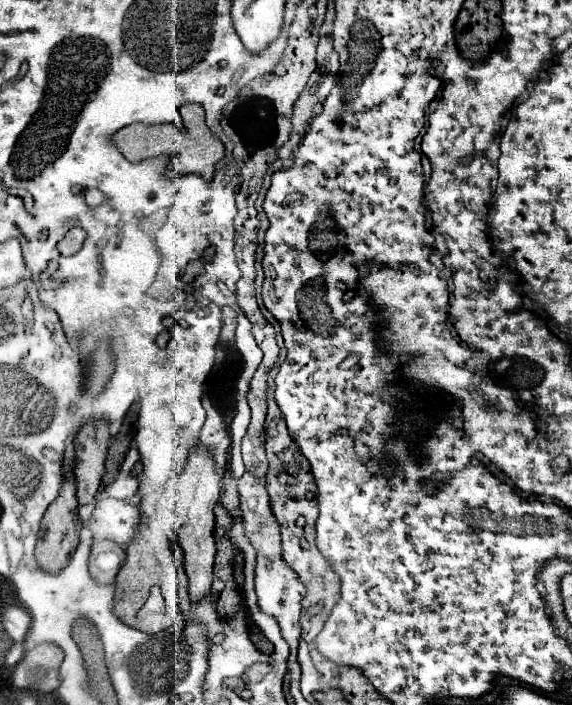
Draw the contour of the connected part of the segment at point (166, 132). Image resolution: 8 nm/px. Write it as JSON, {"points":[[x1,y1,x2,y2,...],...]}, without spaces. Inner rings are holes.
{"points":[[186,102,180,108,184,132,176,130,172,124,158,124,158,126,148,126,142,122,136,122,132,126,126,126,118,130,112,136,112,144,130,160,130,162,142,162,146,158,156,158,162,154,170,156,170,170,178,172,180,176,186,174,198,174,206,182,212,182,214,178,214,166,216,162,224,160,224,146,220,138,206,126,204,122,204,108,202,104],[194,118,194,120,192,120]]}

